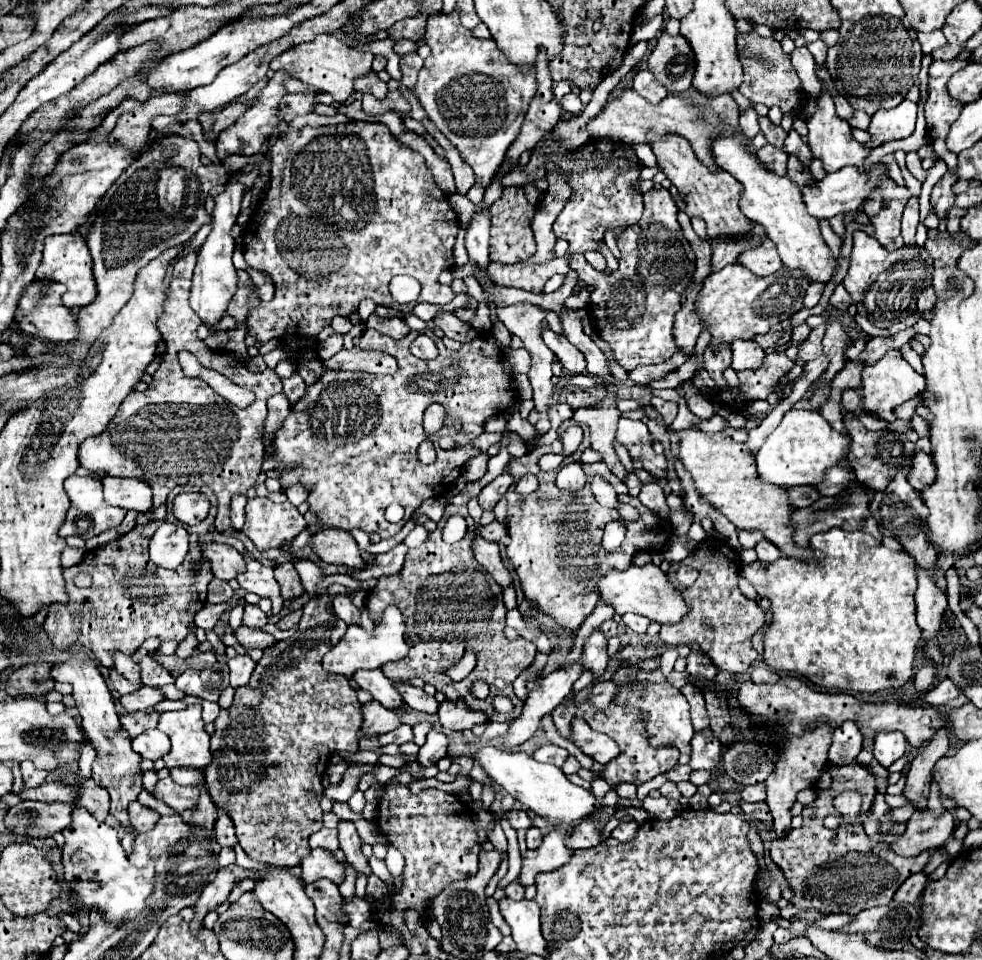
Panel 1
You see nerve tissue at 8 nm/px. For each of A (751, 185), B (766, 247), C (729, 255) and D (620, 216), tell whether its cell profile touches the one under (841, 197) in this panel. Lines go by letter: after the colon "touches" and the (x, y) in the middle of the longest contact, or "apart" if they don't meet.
A: touches (806, 206)
B: apart
C: apart
D: apart

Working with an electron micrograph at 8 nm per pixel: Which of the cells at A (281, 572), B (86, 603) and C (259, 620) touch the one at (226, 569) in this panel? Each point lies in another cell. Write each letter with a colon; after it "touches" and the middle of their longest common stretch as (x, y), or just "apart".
A: apart
B: touches (210, 567)
C: apart

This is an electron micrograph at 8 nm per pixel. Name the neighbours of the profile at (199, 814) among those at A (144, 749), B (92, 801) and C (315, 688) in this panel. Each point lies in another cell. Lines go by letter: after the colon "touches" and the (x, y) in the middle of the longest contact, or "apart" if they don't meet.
A: apart
B: apart
C: touches (212, 800)

